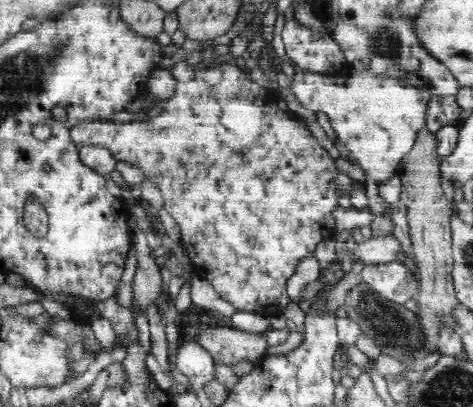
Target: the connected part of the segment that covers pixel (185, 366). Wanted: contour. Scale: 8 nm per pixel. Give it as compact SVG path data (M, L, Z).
M200 342L182 345L178 349L178 361L175 361L177 369L200 387L215 379L215 363L212 354Z

